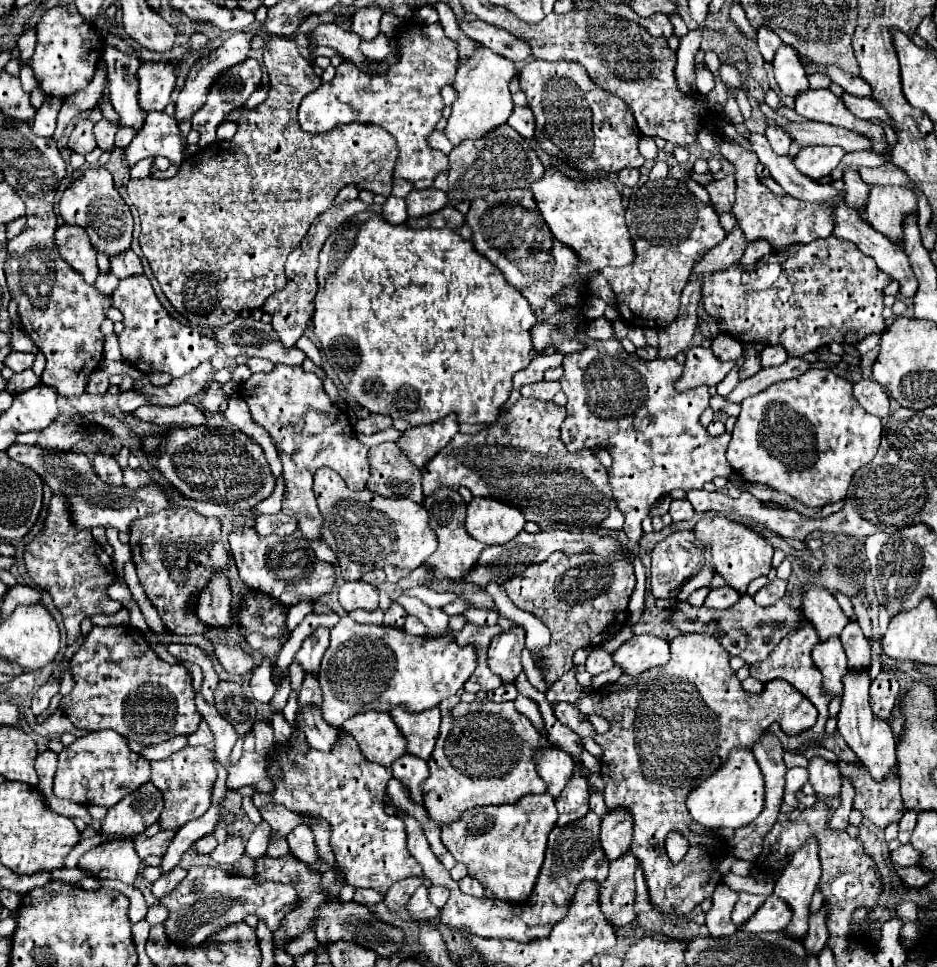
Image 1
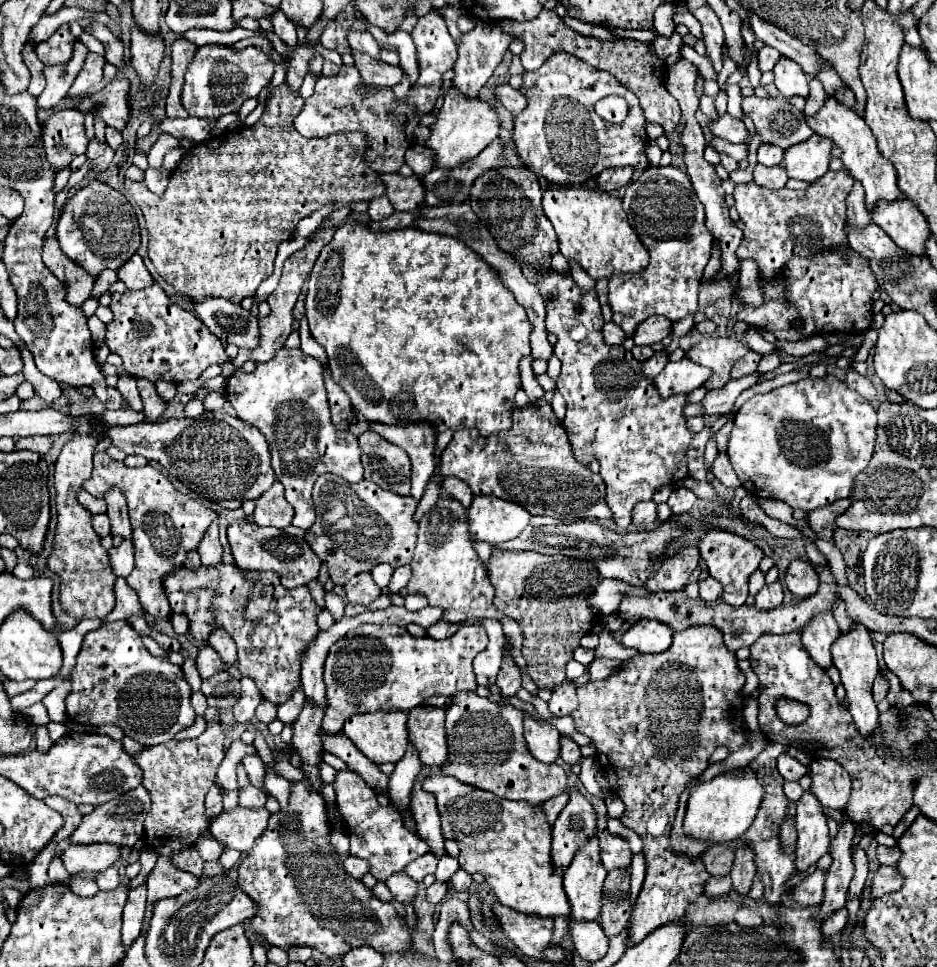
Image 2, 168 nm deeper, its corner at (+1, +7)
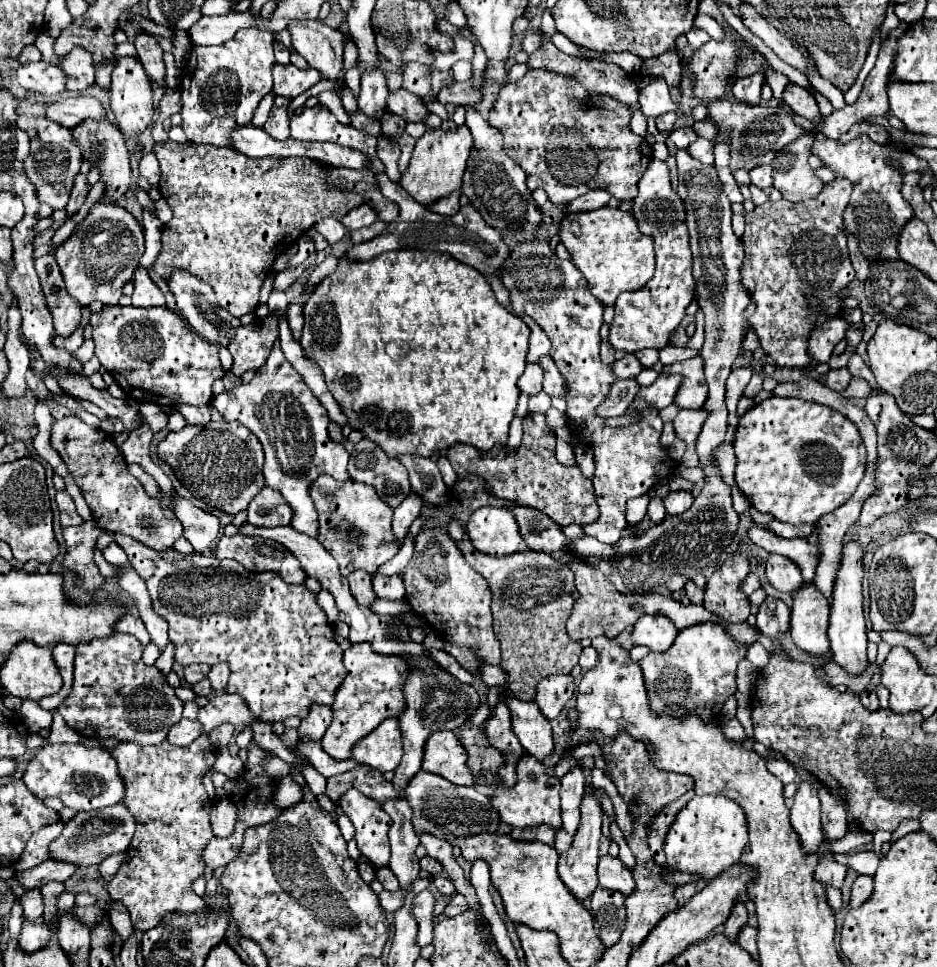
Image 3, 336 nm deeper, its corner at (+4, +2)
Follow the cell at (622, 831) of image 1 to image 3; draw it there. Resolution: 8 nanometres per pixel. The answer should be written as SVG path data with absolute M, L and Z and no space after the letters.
M601 857L599 859L599 885L605 889L613 889L619 891L621 895L631 895L635 889L635 879L631 875L631 871L621 863L619 857Z

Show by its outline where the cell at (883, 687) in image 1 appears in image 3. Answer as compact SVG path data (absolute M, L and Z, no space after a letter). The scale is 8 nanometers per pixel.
M865 689L861 693L861 705L865 705L865 709L869 711L877 711L879 709L879 699L877 699L877 693L873 689Z

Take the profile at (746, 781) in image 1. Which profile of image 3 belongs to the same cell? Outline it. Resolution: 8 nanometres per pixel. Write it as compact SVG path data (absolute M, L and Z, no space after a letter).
M695 795L675 817L669 833L665 835L665 857L667 867L681 873L699 875L705 881L715 879L719 873L739 861L741 851L747 843L747 821L745 813L737 803L723 795Z

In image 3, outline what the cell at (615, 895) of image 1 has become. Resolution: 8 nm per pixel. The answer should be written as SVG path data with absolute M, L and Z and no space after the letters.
M597 887L591 895L591 913L593 927L597 929L603 945L615 945L621 937L621 929L625 927L625 897L617 891Z

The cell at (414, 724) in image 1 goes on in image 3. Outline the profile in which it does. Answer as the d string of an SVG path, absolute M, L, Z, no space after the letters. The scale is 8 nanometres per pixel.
M451 731L433 733L425 745L423 755L423 769L435 775L441 775L443 779L455 783L455 785L473 785L473 773L469 773L469 767L465 765L465 747Z

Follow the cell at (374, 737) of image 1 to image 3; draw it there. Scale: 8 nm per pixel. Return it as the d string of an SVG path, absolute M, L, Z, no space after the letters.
M397 719L383 721L375 731L371 731L353 747L353 759L357 763L369 765L381 773L395 771L401 757L403 743Z

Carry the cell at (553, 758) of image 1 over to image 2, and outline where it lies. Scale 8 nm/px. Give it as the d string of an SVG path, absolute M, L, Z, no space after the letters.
M524 714L524 738L532 756L542 764L554 764L560 758L560 732L552 724Z

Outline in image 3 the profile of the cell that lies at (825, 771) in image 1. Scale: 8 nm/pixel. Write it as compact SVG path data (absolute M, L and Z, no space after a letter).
M821 787L819 799L821 799L821 827L825 837L831 841L843 839L845 833L849 831L849 825L845 819L845 807L839 793L827 787Z

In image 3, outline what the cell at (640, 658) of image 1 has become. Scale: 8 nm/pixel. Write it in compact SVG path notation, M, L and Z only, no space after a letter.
M645 615L635 623L633 643L647 645L651 651L667 651L679 629L665 615Z

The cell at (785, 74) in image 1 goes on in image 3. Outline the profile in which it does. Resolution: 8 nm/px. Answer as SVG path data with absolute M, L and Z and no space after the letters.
M789 85L783 93L783 99L793 109L793 113L805 117L807 121L811 121L811 123L821 123L823 121L815 97L811 93L807 93L803 87Z

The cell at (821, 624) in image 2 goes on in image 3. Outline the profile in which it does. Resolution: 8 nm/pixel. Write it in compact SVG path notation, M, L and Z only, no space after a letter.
M801 585L793 593L791 605L791 639L809 655L829 651L827 639L829 601L815 585Z

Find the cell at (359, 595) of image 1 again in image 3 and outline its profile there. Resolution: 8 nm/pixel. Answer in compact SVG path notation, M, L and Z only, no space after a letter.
M353 571L353 573L347 575L347 581L349 581L351 593L353 593L353 597L357 599L359 605L369 607L377 599L377 595L373 593L373 587L369 585L369 581L371 581L369 573L365 573L365 571Z

